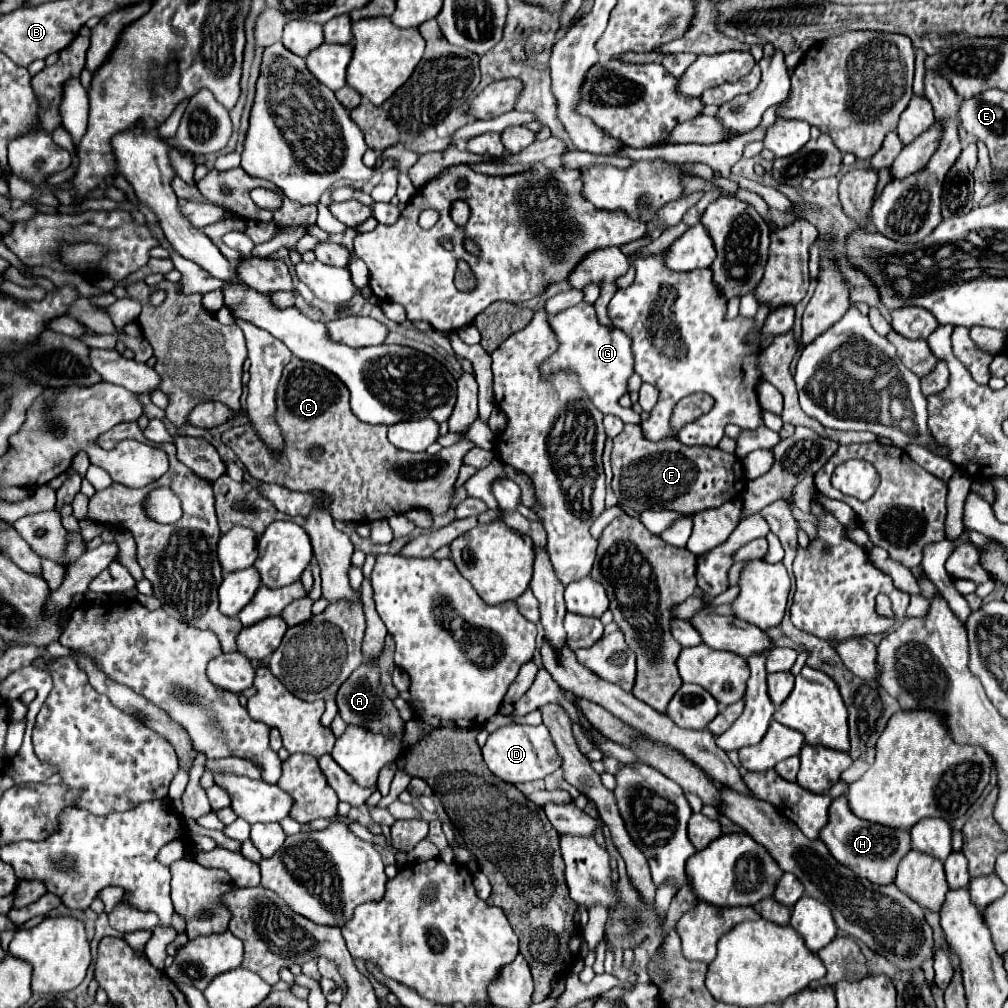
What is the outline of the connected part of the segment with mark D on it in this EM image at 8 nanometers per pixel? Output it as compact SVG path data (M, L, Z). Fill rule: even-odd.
M517 723L501 727L495 733L491 733L483 747L483 757L495 777L513 785L545 779L547 775L555 773L563 761L545 725L529 727L529 725L517 725Z

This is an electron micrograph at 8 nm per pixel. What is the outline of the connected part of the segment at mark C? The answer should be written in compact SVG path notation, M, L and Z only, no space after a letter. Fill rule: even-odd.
M297 357L285 365L277 387L275 423L281 427L283 453L271 453L267 449L245 411L233 411L221 401L199 403L187 415L189 425L203 429L221 427L233 421L239 427L235 455L243 461L251 477L265 483L277 483L291 491L321 489L331 495L329 511L333 519L353 523L373 521L375 511L387 509L393 513L427 509L433 515L445 515L455 497L455 481L463 457L473 447L469 441L459 441L453 447L441 449L437 455L397 449L389 443L385 425L363 423L355 417L349 407L349 389L337 375ZM311 445L321 445L325 449L321 461L313 461L307 455L307 447Z

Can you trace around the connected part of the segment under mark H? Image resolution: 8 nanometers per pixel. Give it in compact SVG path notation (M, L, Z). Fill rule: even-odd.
M839 797L831 803L829 823L821 831L821 841L827 845L831 855L845 867L849 867L855 875L869 879L877 885L889 885L895 881L899 861L911 851L909 831L891 831L887 827L879 827L873 823L863 823L863 819L855 819L851 809L847 807L847 799Z

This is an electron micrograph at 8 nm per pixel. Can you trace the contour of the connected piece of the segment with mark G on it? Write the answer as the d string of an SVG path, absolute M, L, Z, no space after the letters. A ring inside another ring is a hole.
M579 303L557 315L551 315L549 325L557 337L559 347L539 365L541 379L549 381L557 373L575 375L581 389L601 413L617 415L619 419L623 419L623 423L641 423L637 413L623 409L617 403L619 397L627 393L627 379L633 375L631 337L625 331L619 331L619 327L601 325L595 315L595 307L589 303Z

